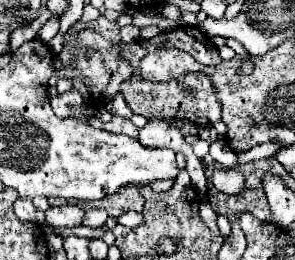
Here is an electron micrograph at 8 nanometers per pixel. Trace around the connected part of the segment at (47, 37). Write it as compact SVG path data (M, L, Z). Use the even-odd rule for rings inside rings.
M51 17L51 19L41 27L41 31L37 33L37 37L39 37L43 43L47 43L47 41L51 41L57 33L59 33L59 17Z

